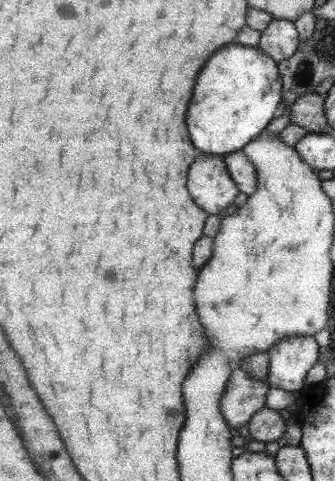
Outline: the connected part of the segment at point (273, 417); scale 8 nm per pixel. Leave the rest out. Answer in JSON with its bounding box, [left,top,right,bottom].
[248,407,287,443]

